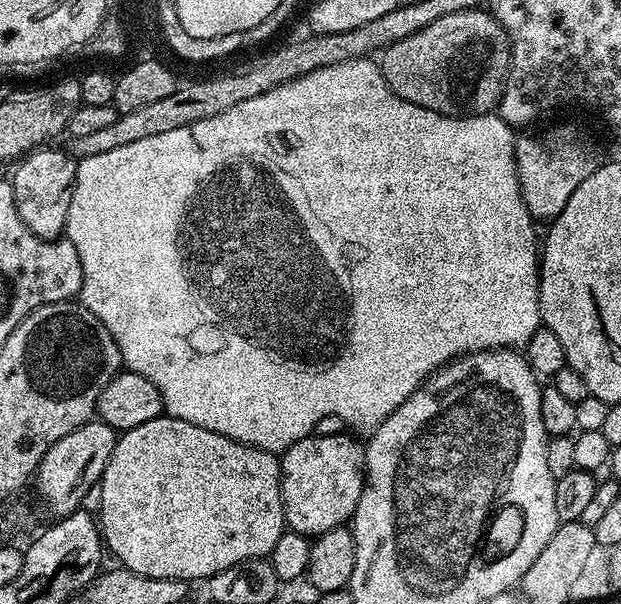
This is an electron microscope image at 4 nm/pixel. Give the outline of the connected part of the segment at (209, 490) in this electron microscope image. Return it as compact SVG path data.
M161 416L154 420L146 420L146 424L138 424L138 428L123 431L117 437L116 446L109 456L109 462L102 472L99 482L102 486L102 506L98 513L98 525L105 547L112 549L119 565L126 570L133 570L142 576L151 578L181 578L191 583L192 578L207 580L226 568L234 568L234 564L242 564L251 558L267 559L271 555L274 544L278 544L278 536L286 529L284 521L284 501L280 499L280 458L271 450L259 450L241 442L230 440L218 432L210 432L206 428L198 428L198 424L190 424L186 420Z

